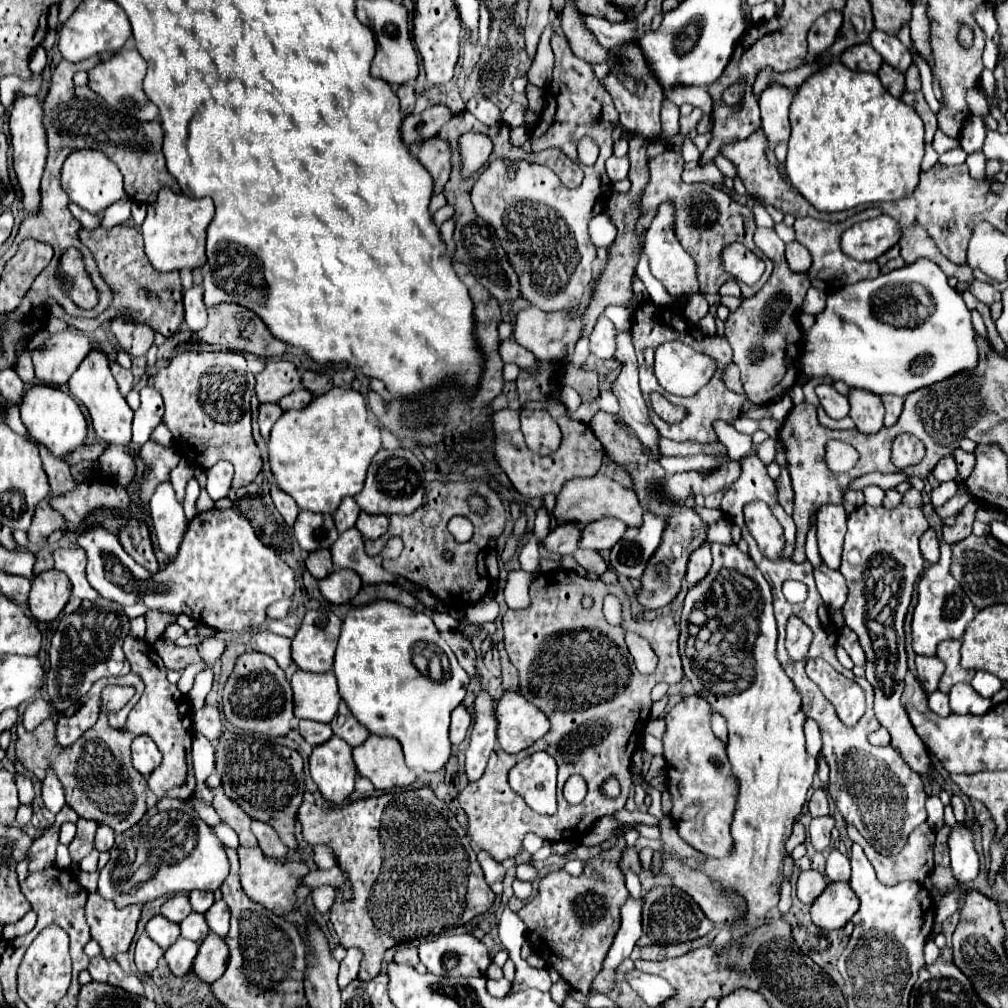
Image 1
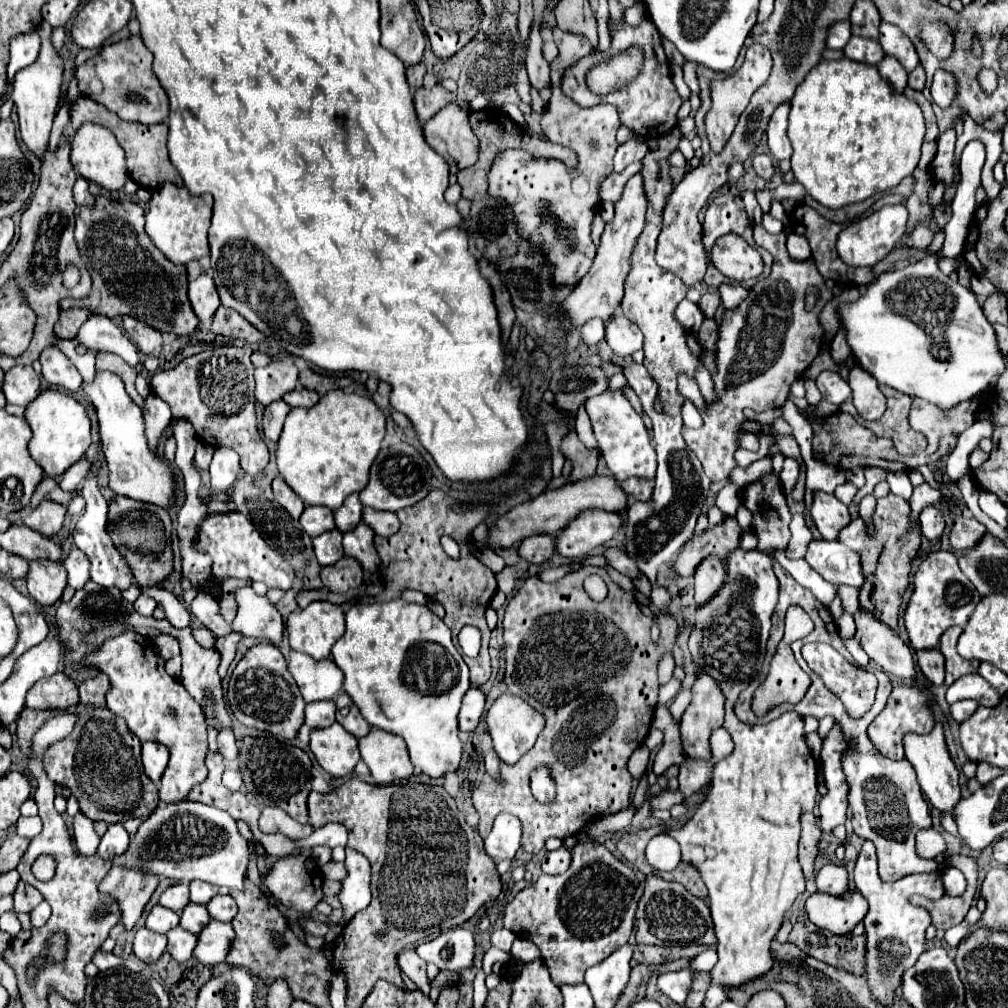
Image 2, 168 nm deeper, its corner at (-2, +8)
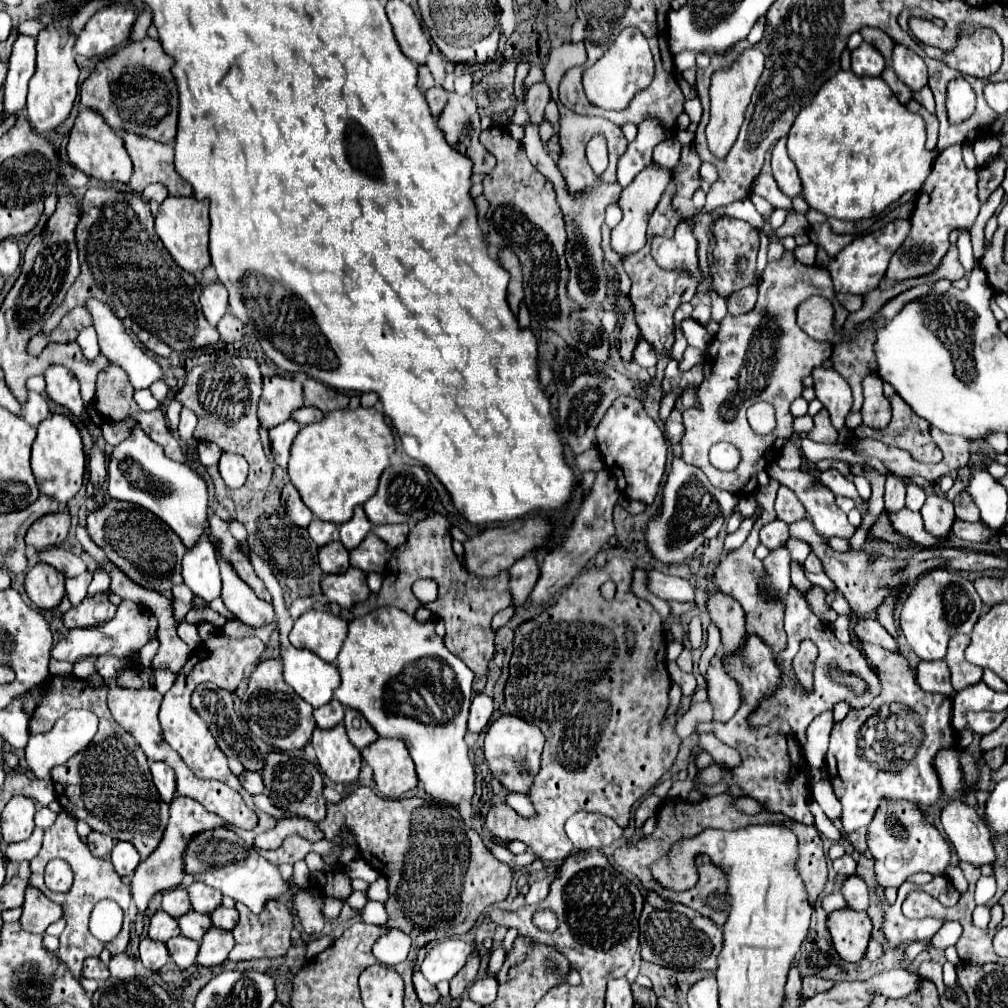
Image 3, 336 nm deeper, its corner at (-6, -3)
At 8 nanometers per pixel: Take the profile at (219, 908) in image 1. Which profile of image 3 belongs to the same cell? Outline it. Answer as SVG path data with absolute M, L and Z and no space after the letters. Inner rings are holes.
M218 906L212 914L212 924L224 930L232 930L236 926L236 918L238 918L238 910L236 908L226 908L226 906Z

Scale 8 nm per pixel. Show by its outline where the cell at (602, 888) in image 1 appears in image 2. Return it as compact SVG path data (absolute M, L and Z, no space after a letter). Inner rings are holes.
M578 841L566 873L540 875L536 883L522 889L506 905L504 927L540 947L554 985L576 985L584 983L588 967L628 943L640 897L640 881L628 865L618 861L598 841Z

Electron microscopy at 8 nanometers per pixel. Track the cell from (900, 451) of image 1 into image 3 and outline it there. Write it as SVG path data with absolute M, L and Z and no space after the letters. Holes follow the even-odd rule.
M884 384L884 394L892 406L892 422L882 430L880 440L888 446L900 446L918 462L940 462L942 452L928 434L928 422L916 416L912 408L898 394L894 394L888 384Z

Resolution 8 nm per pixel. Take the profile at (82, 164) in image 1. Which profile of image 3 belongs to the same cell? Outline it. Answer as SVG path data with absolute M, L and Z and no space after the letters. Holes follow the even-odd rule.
M80 110L74 128L70 130L68 140L68 158L70 164L82 170L86 176L102 180L102 182L122 182L128 184L132 176L132 160L122 144L122 138L112 132L112 128L100 120L100 116L94 110Z

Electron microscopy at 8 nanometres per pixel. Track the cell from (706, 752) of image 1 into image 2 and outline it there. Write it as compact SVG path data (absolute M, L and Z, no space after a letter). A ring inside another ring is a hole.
M704 673L692 687L692 703L682 715L682 745L688 757L710 757L710 735L724 723L724 693L712 675Z

